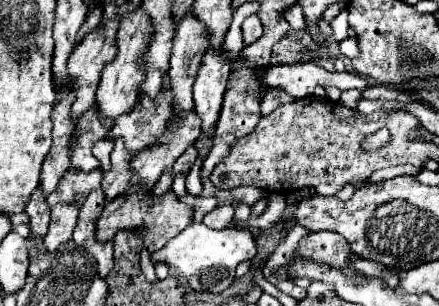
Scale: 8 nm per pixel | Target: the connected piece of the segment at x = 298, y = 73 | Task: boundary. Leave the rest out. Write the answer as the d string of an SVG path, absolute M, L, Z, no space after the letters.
M297 63L297 65L275 65L263 71L263 83L269 87L279 87L293 95L295 99L311 97L313 89L317 85L327 87L339 87L345 89L369 89L373 87L373 81L367 77L361 77L357 73L329 73L313 63Z

